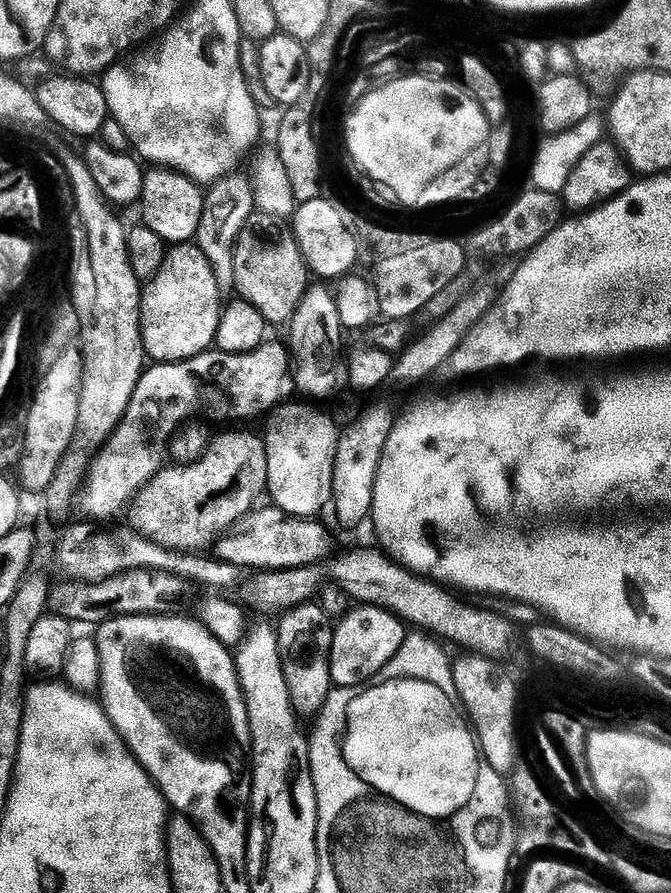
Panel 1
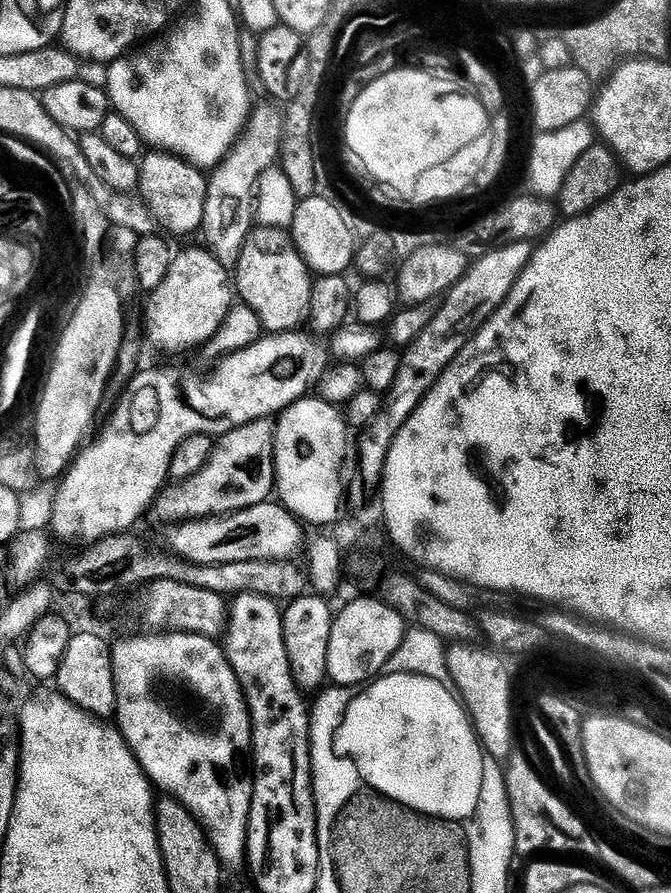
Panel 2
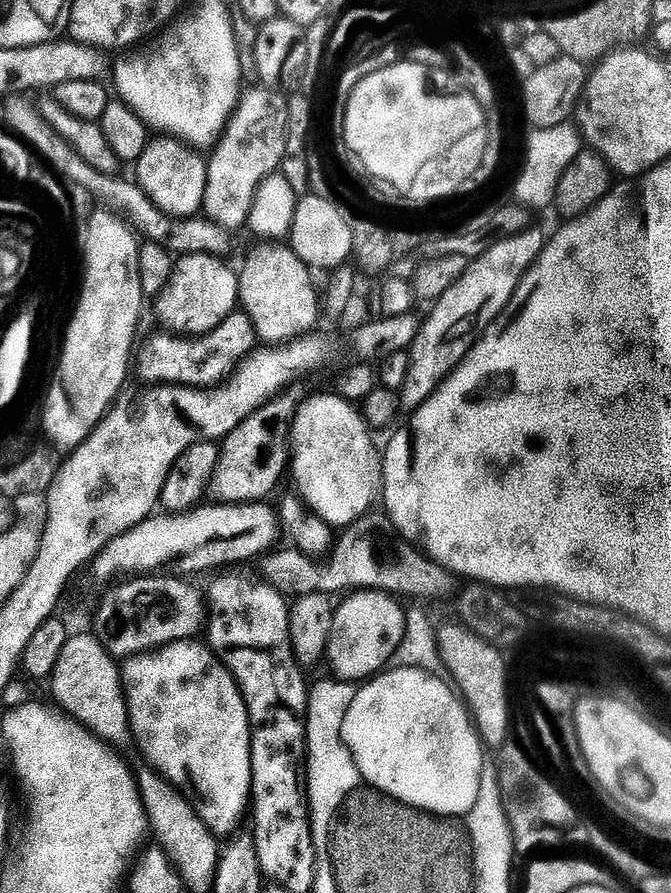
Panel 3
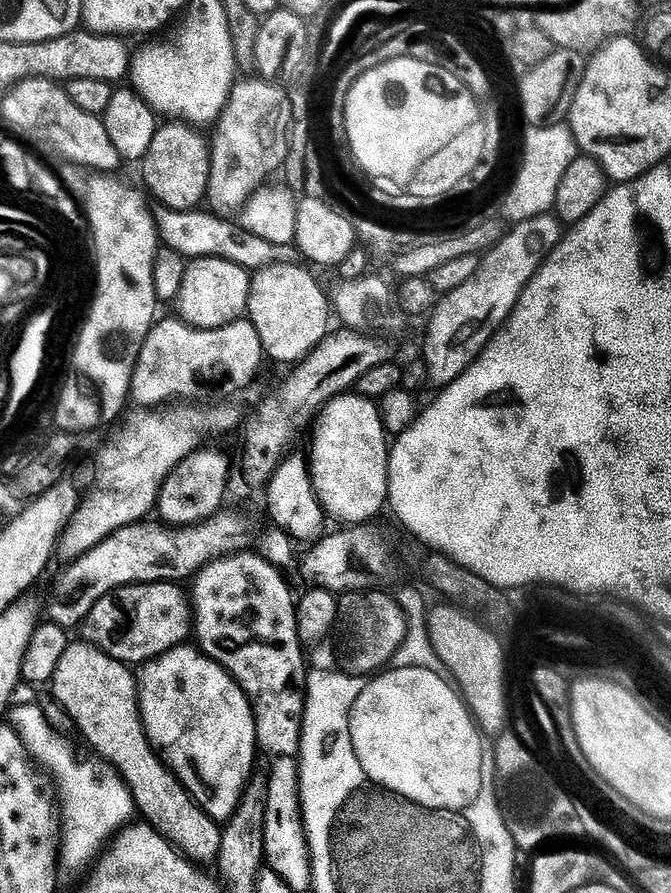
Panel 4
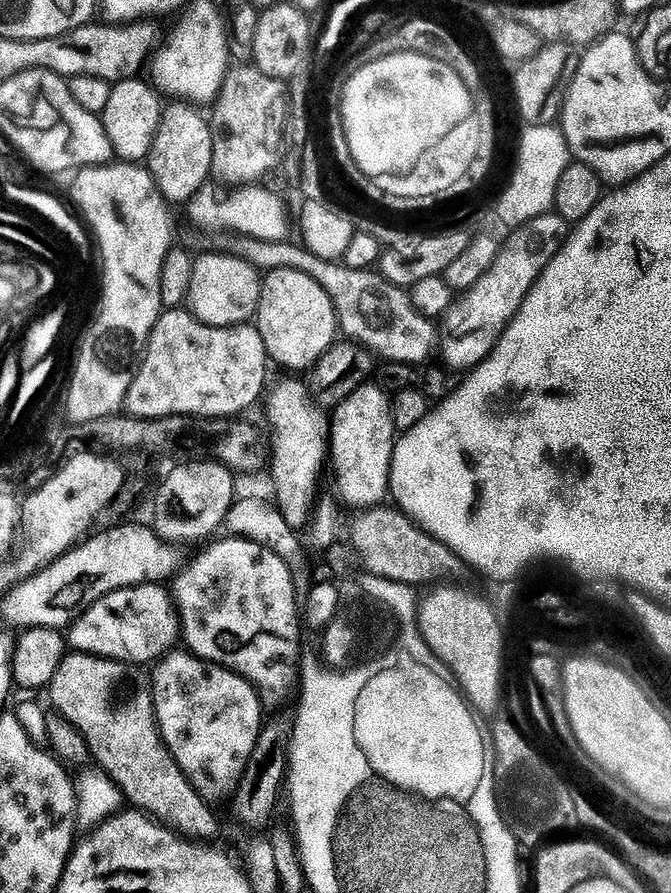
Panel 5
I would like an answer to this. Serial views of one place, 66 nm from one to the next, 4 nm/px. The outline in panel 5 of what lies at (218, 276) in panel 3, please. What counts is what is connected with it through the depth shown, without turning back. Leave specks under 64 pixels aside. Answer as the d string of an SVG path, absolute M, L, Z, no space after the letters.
M224 250L208 252L205 256L197 255L195 262L194 282L190 282L186 301L192 315L209 328L239 328L247 325L260 305L261 270L250 261Z

